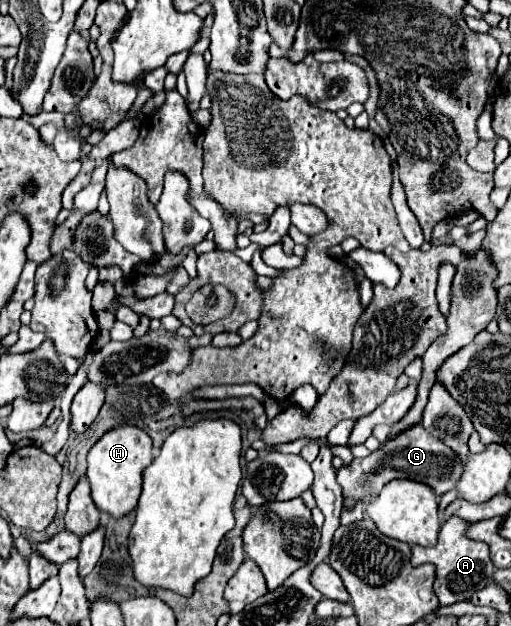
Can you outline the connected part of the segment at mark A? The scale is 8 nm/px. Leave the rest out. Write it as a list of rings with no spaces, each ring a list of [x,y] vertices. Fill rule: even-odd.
[[[451,516],[439,532],[439,540],[435,548],[425,548],[425,546],[413,546],[411,548],[411,562],[413,566],[433,562],[437,566],[437,580],[435,580],[435,594],[439,598],[441,606],[455,604],[459,600],[471,598],[477,590],[483,590],[491,580],[493,580],[493,562],[489,558],[489,546],[485,542],[475,542],[467,536],[467,528],[471,522],[461,520],[459,516]]]

